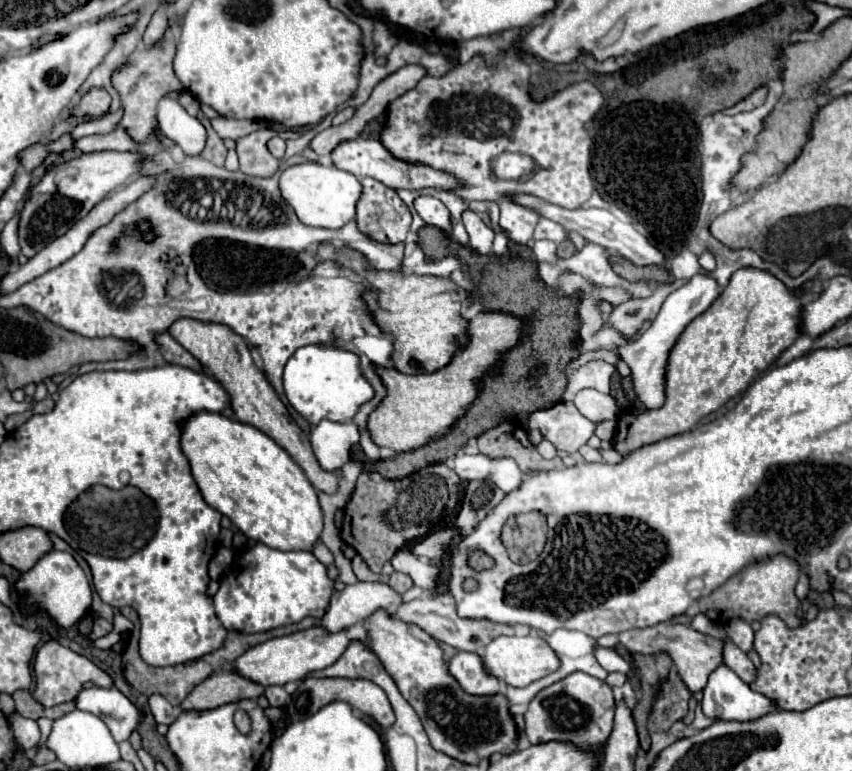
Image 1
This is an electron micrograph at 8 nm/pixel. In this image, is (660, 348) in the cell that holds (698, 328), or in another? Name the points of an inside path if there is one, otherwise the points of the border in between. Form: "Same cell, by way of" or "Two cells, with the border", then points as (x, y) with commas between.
Two cells, with the border (665, 388), (668, 358), (678, 338), (686, 329), (686, 326), (694, 318), (704, 314), (720, 295)

